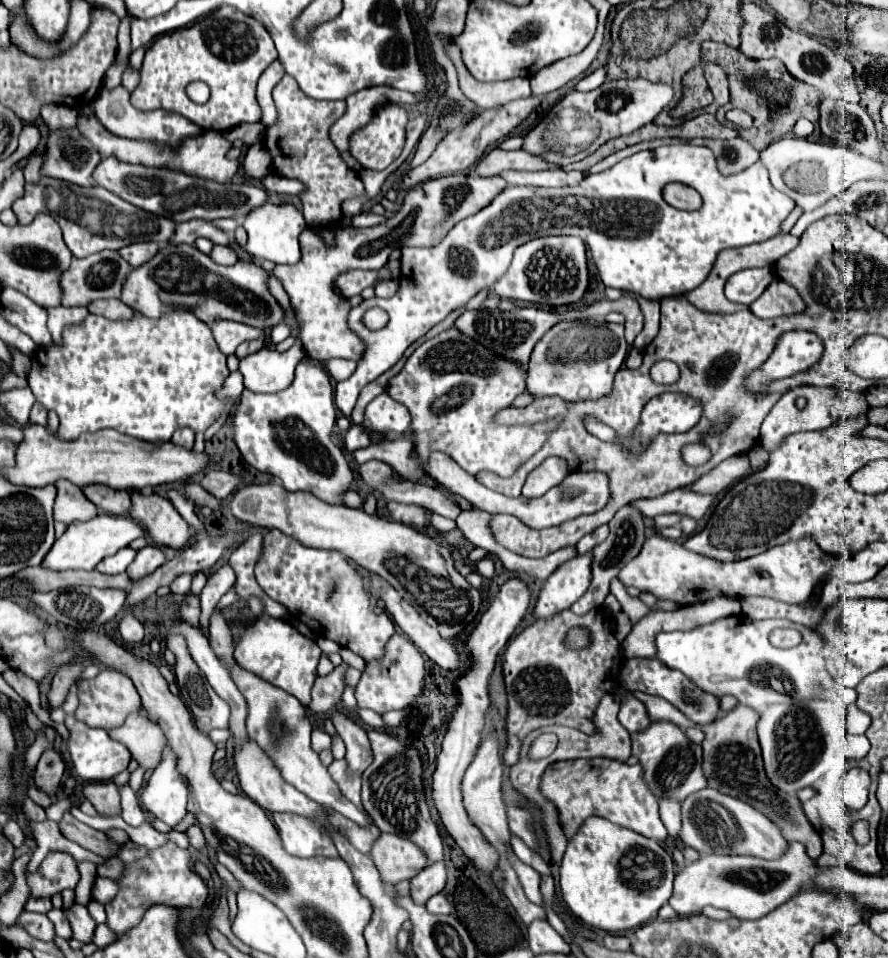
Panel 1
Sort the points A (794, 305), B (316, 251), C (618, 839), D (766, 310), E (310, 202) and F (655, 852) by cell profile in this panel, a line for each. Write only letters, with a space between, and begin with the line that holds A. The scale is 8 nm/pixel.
A D
B
C F
E

